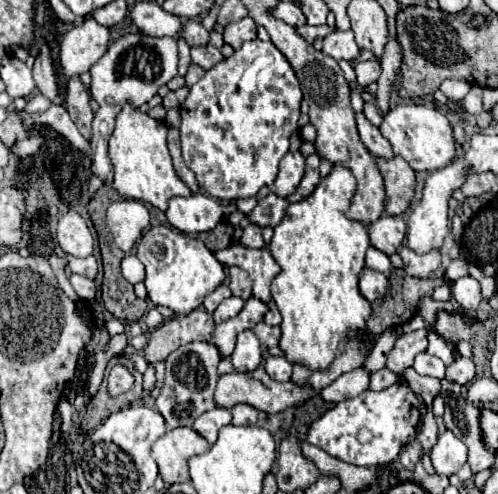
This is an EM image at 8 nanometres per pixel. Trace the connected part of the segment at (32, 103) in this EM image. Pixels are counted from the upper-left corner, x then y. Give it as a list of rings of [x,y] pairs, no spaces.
[[[34,93],[34,97],[28,99],[24,111],[26,113],[44,113],[48,107],[50,107],[48,99],[44,99],[44,95],[40,95],[40,93]]]

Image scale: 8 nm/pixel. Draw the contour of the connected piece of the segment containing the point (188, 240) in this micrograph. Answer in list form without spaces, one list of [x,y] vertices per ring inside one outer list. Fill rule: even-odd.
[[[158,225],[158,227],[152,227],[150,231],[146,231],[140,241],[138,241],[138,259],[144,263],[146,267],[146,279],[144,279],[144,285],[148,289],[148,299],[154,303],[154,305],[162,305],[162,307],[168,307],[172,309],[176,315],[188,315],[192,313],[194,309],[198,309],[204,301],[204,297],[208,293],[212,293],[222,281],[224,281],[224,265],[214,257],[212,251],[206,249],[206,245],[200,241],[200,239],[194,239],[182,231],[176,229],[176,235],[170,227],[166,225]]]

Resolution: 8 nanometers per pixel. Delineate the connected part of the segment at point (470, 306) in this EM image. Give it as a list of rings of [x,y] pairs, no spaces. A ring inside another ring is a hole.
[[[470,275],[468,277],[462,277],[458,281],[452,283],[452,297],[456,299],[456,303],[466,311],[466,313],[472,313],[478,309],[480,301],[482,301],[482,295],[480,295],[480,285],[476,279],[472,279]]]

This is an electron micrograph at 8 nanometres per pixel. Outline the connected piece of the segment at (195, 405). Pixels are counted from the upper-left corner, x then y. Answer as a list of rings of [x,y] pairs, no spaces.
[[[188,343],[168,355],[164,385],[160,389],[160,395],[154,399],[154,405],[164,417],[168,429],[190,427],[204,411],[216,407],[214,387],[218,381],[218,373],[216,373],[218,363],[220,363],[220,355],[216,347],[212,347],[210,343]]]

